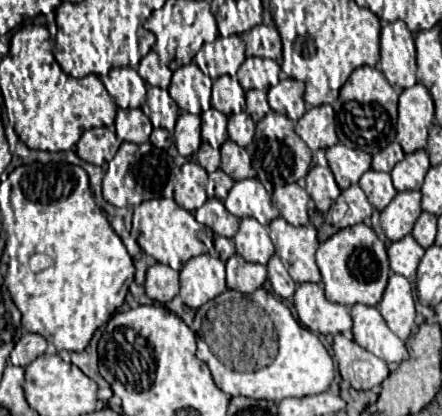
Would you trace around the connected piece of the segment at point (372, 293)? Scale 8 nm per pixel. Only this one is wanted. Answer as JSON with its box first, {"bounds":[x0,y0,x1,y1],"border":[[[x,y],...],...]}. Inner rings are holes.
{"bounds":[316,223,390,307],"border":[[[358,223],[354,227],[340,229],[318,247],[316,263],[322,273],[322,283],[328,301],[340,305],[362,303],[370,307],[376,307],[380,303],[390,277],[390,265],[388,265],[386,247],[372,231],[372,227]]]}

